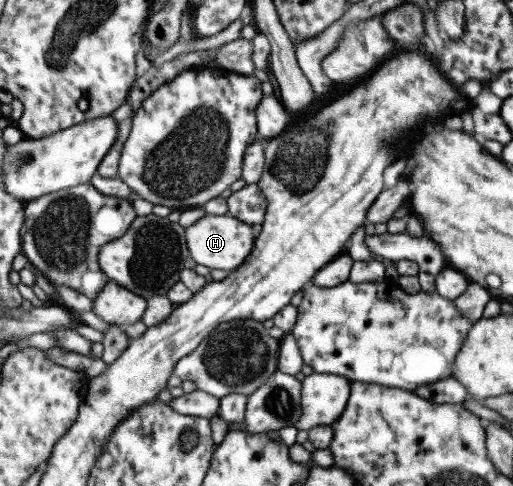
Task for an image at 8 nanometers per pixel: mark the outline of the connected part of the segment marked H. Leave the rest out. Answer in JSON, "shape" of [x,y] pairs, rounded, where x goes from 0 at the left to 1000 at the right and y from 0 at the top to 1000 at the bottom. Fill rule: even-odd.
{"shape":[[[442,438],[437,442],[398,440],[382,457],[359,469],[361,504],[366,527],[384,545],[407,553],[433,553],[450,560],[487,523],[497,494],[491,471],[481,459],[456,451]]]}

